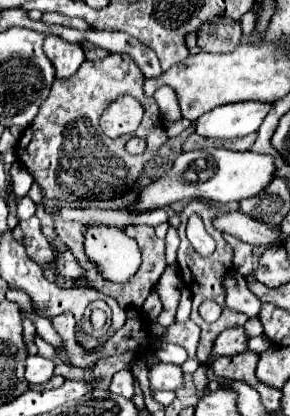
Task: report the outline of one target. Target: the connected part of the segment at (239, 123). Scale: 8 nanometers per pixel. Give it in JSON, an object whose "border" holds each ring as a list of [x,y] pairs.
{"border":[[[256,100],[226,104],[200,116],[196,132],[206,138],[240,138],[256,132],[270,108],[272,104]]]}

